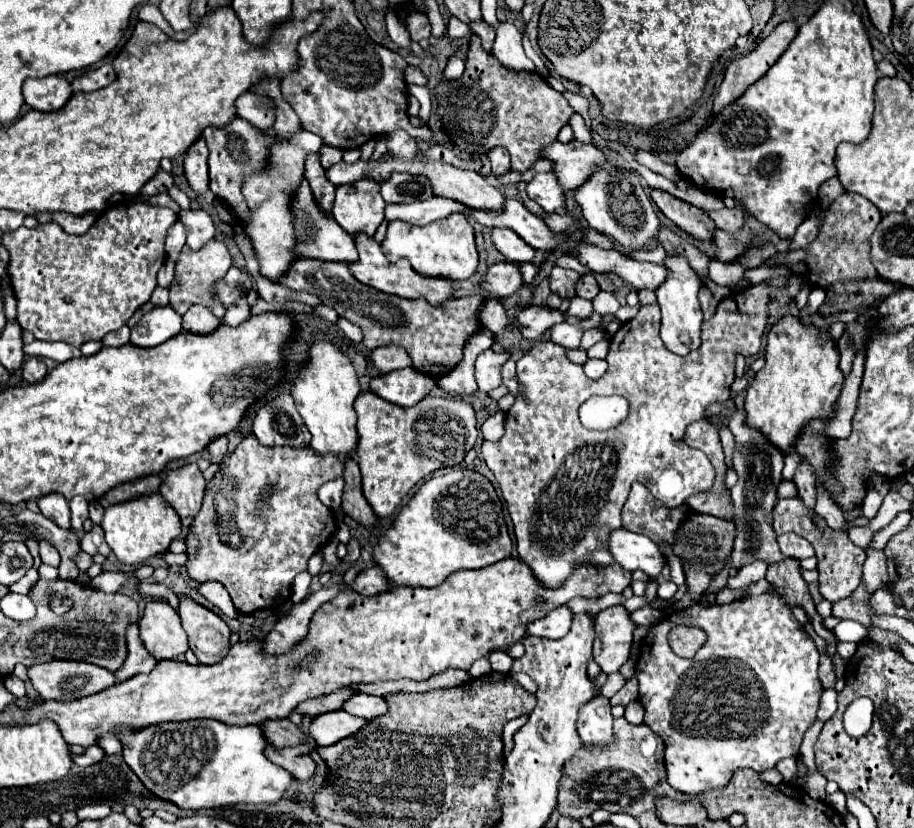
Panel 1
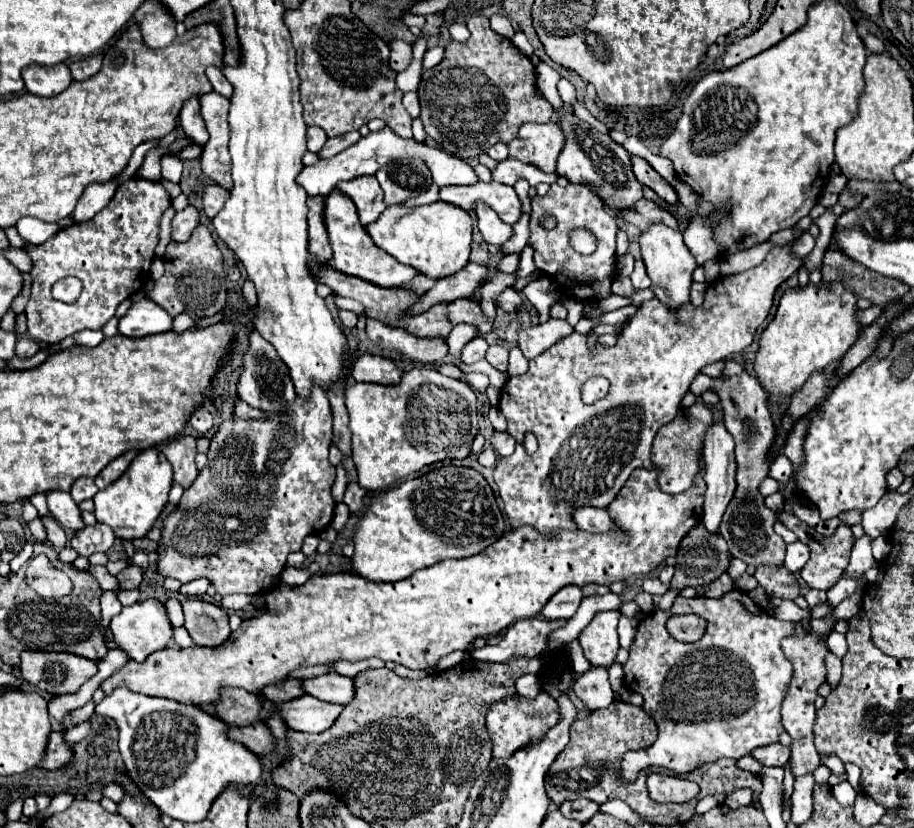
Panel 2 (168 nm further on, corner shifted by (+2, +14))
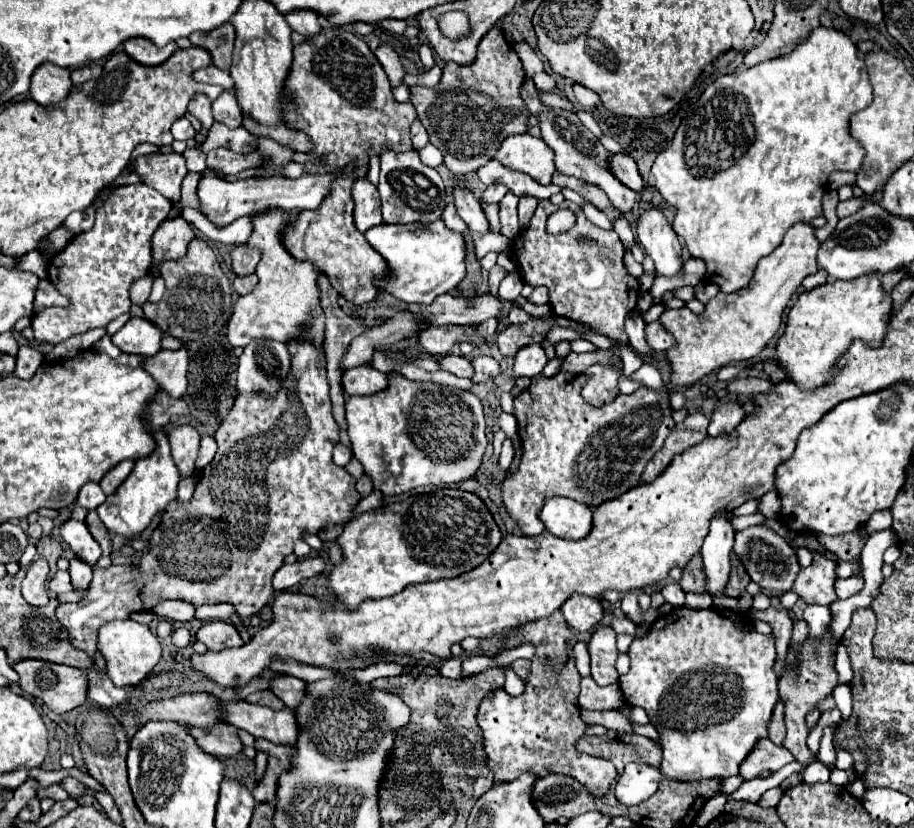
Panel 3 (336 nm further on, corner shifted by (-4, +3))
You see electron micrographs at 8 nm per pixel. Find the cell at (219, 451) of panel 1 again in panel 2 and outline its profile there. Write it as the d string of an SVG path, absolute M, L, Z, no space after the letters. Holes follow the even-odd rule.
M197 407L189 419L189 423L201 433L201 435L209 435L213 429L213 415L205 409L205 407Z

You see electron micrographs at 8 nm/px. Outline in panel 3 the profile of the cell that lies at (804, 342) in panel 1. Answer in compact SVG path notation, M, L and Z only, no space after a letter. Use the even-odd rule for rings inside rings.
M877 276L831 280L825 286L799 294L787 316L787 328L779 338L775 358L799 388L815 390L835 374L837 360L855 338L861 338L871 348L879 348L887 334L891 314L893 300L887 292L883 292Z

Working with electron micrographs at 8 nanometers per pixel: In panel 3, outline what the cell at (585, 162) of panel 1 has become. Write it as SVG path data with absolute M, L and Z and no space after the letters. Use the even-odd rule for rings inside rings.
M527 132L507 136L493 158L507 168L529 174L539 184L551 184L551 176L555 172L551 148L547 148L547 144L537 136L531 136Z

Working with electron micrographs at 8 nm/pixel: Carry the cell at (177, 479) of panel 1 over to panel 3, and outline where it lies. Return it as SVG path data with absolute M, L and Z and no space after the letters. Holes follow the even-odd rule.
M175 426L167 432L171 444L171 456L181 472L181 476L189 476L195 472L195 458L199 452L199 432L189 426Z

